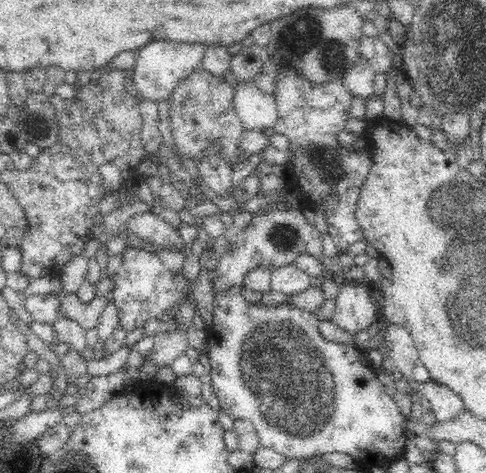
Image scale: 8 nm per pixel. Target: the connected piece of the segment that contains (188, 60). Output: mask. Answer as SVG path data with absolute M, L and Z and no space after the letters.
M166 40L146 44L138 52L138 60L133 68L135 89L143 99L152 101L155 105L159 101L166 101L172 94L172 90L178 86L178 82L201 68L204 50L206 50L206 46L202 46L202 44L176 44L176 42L166 42Z

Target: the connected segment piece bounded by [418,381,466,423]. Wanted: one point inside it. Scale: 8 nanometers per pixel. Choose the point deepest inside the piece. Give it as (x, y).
(445, 404)

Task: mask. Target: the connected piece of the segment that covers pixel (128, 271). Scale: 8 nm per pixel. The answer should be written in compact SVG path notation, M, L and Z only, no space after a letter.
M138 247L124 249L123 262L118 274L114 277L115 285L112 291L114 305L118 309L118 324L130 333L135 328L144 326L148 320L156 319L164 311L177 308L177 315L173 320L192 328L192 319L197 314L197 306L192 307L186 302L190 298L190 281L182 273L169 272L161 263L156 252L145 251Z

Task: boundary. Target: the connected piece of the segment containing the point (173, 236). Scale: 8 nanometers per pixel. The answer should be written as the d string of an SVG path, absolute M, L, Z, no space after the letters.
M150 211L134 215L126 221L124 228L128 228L126 230L138 235L140 238L144 238L146 241L171 250L177 248L186 257L188 256L191 245L185 246L178 229Z

